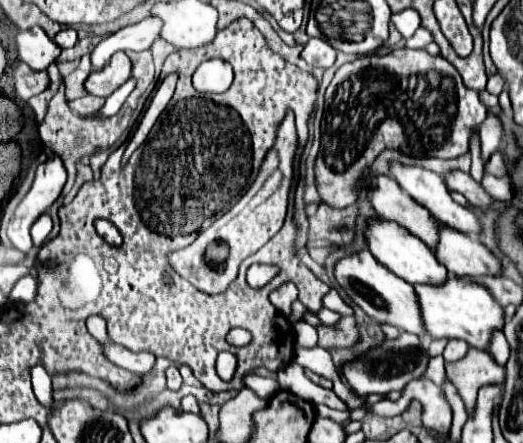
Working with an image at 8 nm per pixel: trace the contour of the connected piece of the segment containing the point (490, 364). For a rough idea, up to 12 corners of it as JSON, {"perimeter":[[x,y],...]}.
{"perimeter":[[470,349],[458,365],[446,365],[468,413],[476,391],[504,385],[506,367],[488,351]]}

